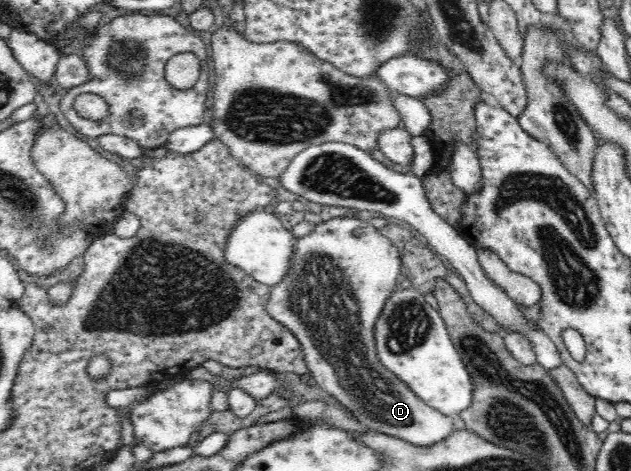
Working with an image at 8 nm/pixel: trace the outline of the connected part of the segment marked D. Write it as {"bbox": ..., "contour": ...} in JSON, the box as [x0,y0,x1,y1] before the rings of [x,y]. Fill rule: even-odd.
{"bbox":[265,218,453,447],"contour":[[[330,218],[315,225],[311,233],[296,239],[290,269],[279,284],[270,287],[265,312],[281,322],[299,340],[308,372],[323,391],[337,398],[369,431],[398,437],[427,447],[443,441],[453,431],[453,417],[429,407],[405,382],[389,372],[377,358],[373,325],[396,285],[402,279],[400,254],[392,242],[373,225],[359,218]]]}

